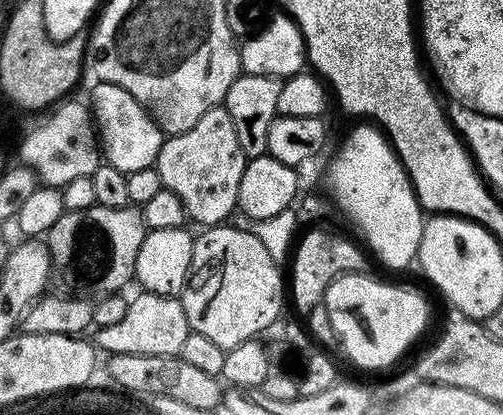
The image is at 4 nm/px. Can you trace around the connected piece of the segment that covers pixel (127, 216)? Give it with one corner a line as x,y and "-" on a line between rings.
93,204
88,210
72,210
71,212
65,211
60,218
60,222
56,222
56,226
52,226
52,230
47,232
44,237
44,243
47,250
50,251
50,271
53,279
58,280
58,284
63,293
80,296
83,298
101,298
107,294
118,294
123,291
122,287
126,283
131,283
134,280
134,267
136,266
136,254
140,254
140,242
144,242
144,238
147,234
147,226
142,217
141,211
137,207
127,206
124,208
113,208
112,206
100,206
99,204

